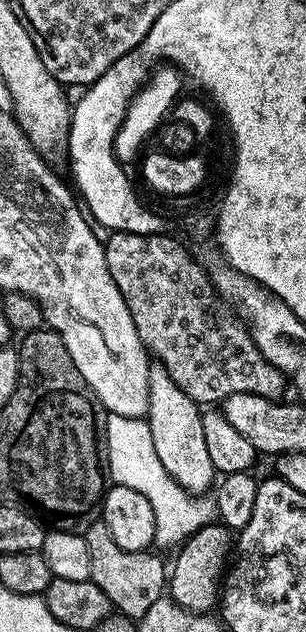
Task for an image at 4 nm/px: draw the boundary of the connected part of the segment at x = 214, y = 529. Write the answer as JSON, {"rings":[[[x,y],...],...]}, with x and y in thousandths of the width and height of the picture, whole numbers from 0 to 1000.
{"rings":[[[716,828],[663,831],[592,861],[569,894],[549,907],[549,941],[627,970],[670,970],[703,962],[725,932],[725,918],[758,875],[755,839]]]}

